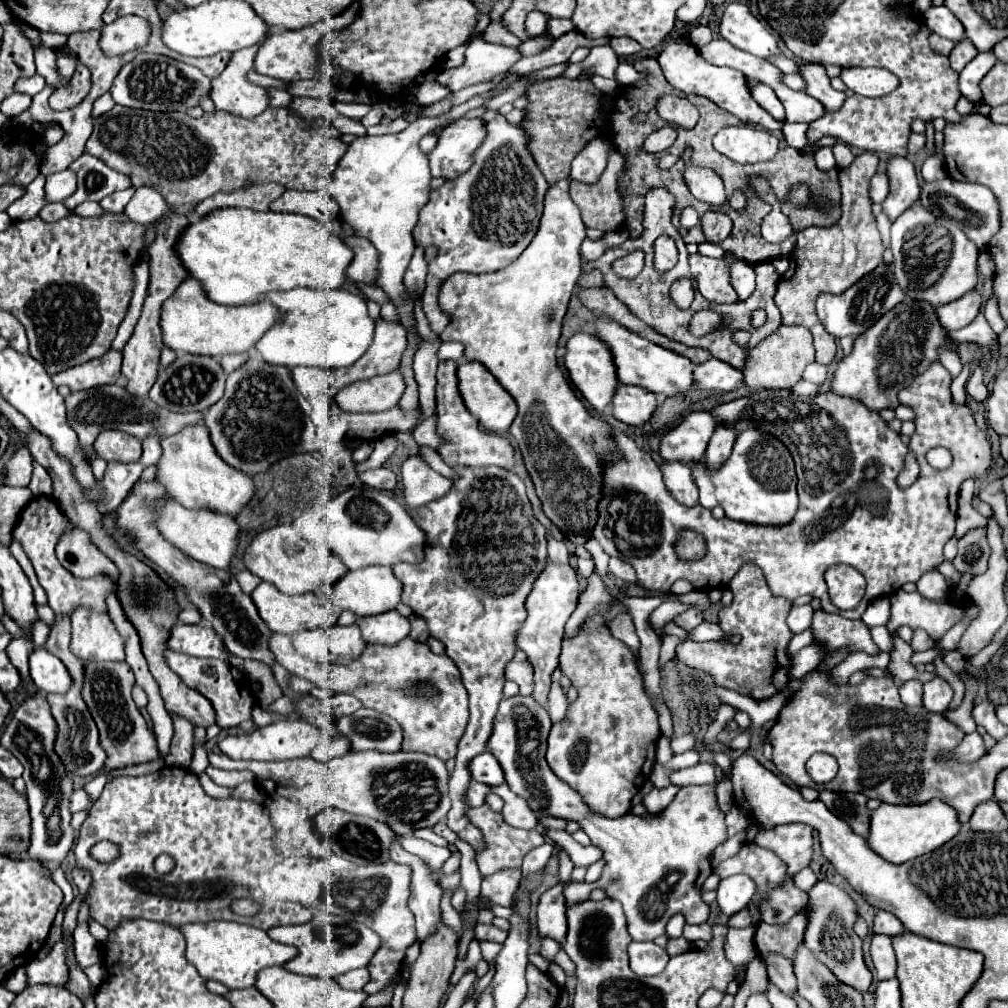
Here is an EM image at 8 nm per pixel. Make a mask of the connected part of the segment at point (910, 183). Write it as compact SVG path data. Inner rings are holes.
M892 157L886 171L890 173L890 193L882 201L882 211L894 221L918 199L920 185L914 165L906 157Z

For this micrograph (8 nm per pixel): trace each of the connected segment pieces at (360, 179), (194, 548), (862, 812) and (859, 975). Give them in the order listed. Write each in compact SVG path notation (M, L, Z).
M492 89L482 95L474 95L462 105L452 107L448 113L438 117L424 117L416 123L408 125L404 131L394 135L378 135L378 137L358 137L344 153L344 157L338 163L338 169L327 186L332 198L338 203L338 218L342 222L354 227L356 233L360 233L364 239L368 239L384 257L384 263L380 263L380 277L378 287L386 291L386 295L392 299L392 303L398 309L398 315L402 319L404 327L414 325L412 315L412 303L404 303L402 291L402 275L412 259L414 253L414 237L412 229L418 223L420 209L428 203L428 187L430 187L430 167L428 167L428 155L420 151L418 141L432 129L440 129L468 113L470 109L482 107L486 101L496 97L500 91Z
M160 501L158 503L158 511L160 517L156 521L160 533L174 543L178 549L182 549L182 553L208 563L216 569L230 569L230 563L236 557L236 549L240 543L240 527L236 523L236 519L226 517L222 513L210 513L210 511L194 511L194 509L186 509L182 505L178 505L176 501Z
M822 791L820 801L826 803L828 809L836 817L844 819L856 835L868 837L868 833L870 833L870 815L868 815L868 807L866 807L866 801L868 801L866 795L862 795L862 793Z
M818 881L810 889L810 899L806 905L808 913L808 925L804 931L804 943L806 947L816 953L824 965L846 985L852 985L860 993L866 993L870 983L872 983L872 973L864 963L864 953L862 953L862 939L854 933L854 923L856 923L856 903L836 885L828 881Z

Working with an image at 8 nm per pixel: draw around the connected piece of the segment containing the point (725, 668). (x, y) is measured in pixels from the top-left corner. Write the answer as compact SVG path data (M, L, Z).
M744 565L728 583L728 589L734 593L730 607L720 609L720 627L728 635L738 635L738 643L730 641L708 641L694 643L686 641L678 645L676 657L696 671L706 671L714 683L734 689L752 699L768 699L782 691L788 683L788 643L792 633L786 625L790 613L790 601L774 597L762 577L762 571L754 565Z

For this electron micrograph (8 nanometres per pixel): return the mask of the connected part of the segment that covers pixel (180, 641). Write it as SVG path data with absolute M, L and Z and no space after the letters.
M174 623L168 637L168 649L194 655L194 657L214 657L226 661L226 651L222 639L210 629L210 625L182 625Z

